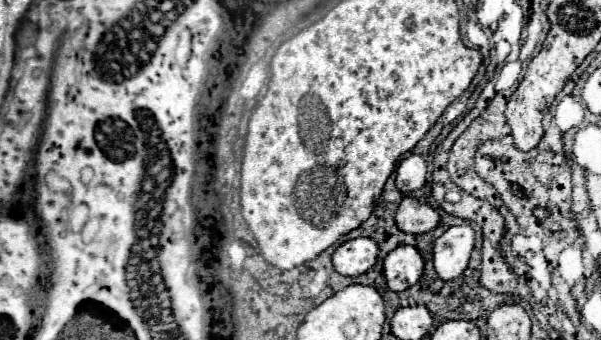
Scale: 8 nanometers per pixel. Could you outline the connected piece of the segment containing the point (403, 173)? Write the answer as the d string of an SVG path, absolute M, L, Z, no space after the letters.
M418 154L404 158L396 170L396 186L402 192L414 192L426 182L426 162Z

